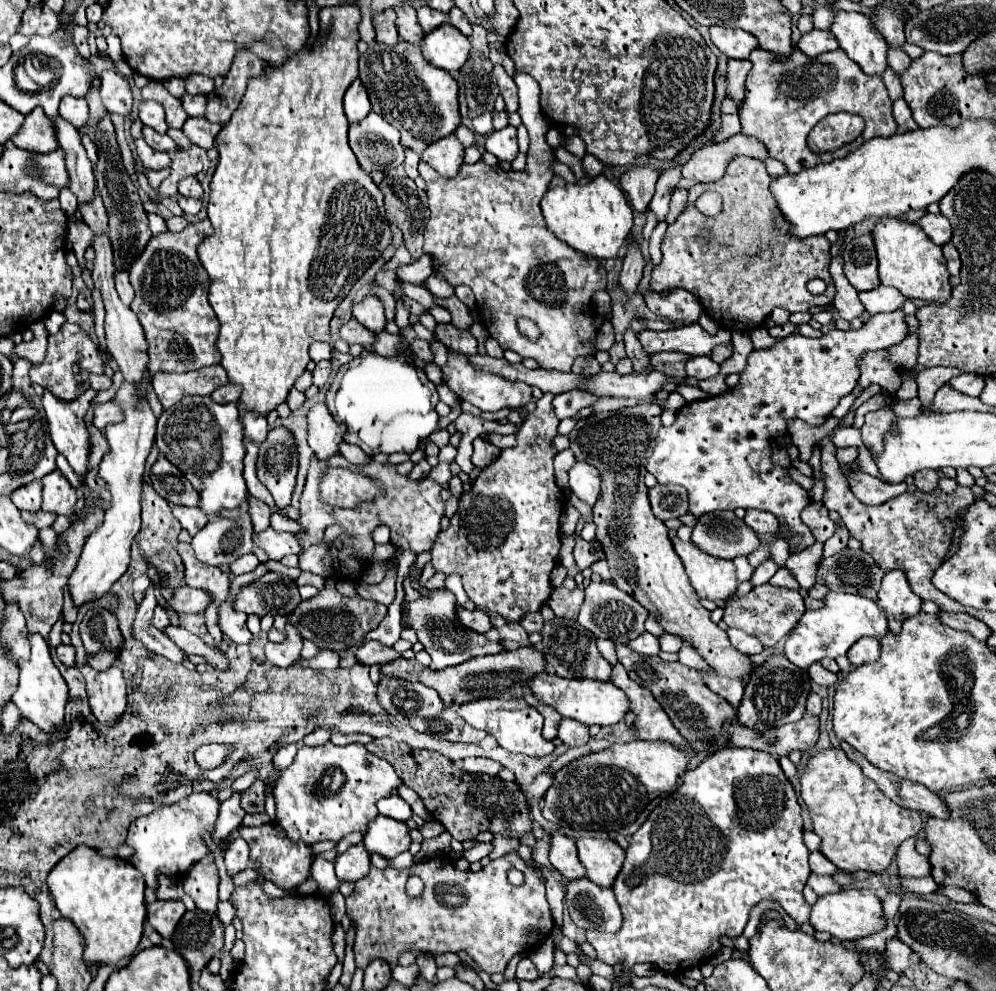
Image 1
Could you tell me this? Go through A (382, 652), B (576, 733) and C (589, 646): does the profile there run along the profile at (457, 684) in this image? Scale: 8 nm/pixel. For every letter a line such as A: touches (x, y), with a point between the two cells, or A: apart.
A: touches (391, 660)
B: touches (556, 727)
C: touches (544, 657)

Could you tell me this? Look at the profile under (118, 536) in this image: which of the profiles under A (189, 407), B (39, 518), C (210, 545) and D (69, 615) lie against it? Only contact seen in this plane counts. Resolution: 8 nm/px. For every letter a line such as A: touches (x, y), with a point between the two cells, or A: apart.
A: touches (156, 429)
B: apart
C: apart
D: touches (71, 595)

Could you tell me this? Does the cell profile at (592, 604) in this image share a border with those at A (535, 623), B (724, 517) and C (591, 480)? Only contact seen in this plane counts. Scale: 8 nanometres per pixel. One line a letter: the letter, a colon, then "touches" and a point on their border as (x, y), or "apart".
A: apart
B: apart
C: apart

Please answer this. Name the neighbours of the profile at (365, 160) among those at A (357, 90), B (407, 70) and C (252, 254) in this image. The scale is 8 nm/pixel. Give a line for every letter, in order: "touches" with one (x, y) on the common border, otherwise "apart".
A: touches (362, 119)
B: touches (391, 125)
C: touches (354, 153)

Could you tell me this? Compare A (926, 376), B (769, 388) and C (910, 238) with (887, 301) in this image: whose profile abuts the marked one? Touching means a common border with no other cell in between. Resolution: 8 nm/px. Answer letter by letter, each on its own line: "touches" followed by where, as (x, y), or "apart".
A: apart
B: touches (887, 312)
C: touches (894, 288)

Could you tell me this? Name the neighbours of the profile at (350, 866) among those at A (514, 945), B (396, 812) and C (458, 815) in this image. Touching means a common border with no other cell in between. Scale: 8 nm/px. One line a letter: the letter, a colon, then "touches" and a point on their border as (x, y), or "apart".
A: touches (365, 876)
B: apart
C: apart

